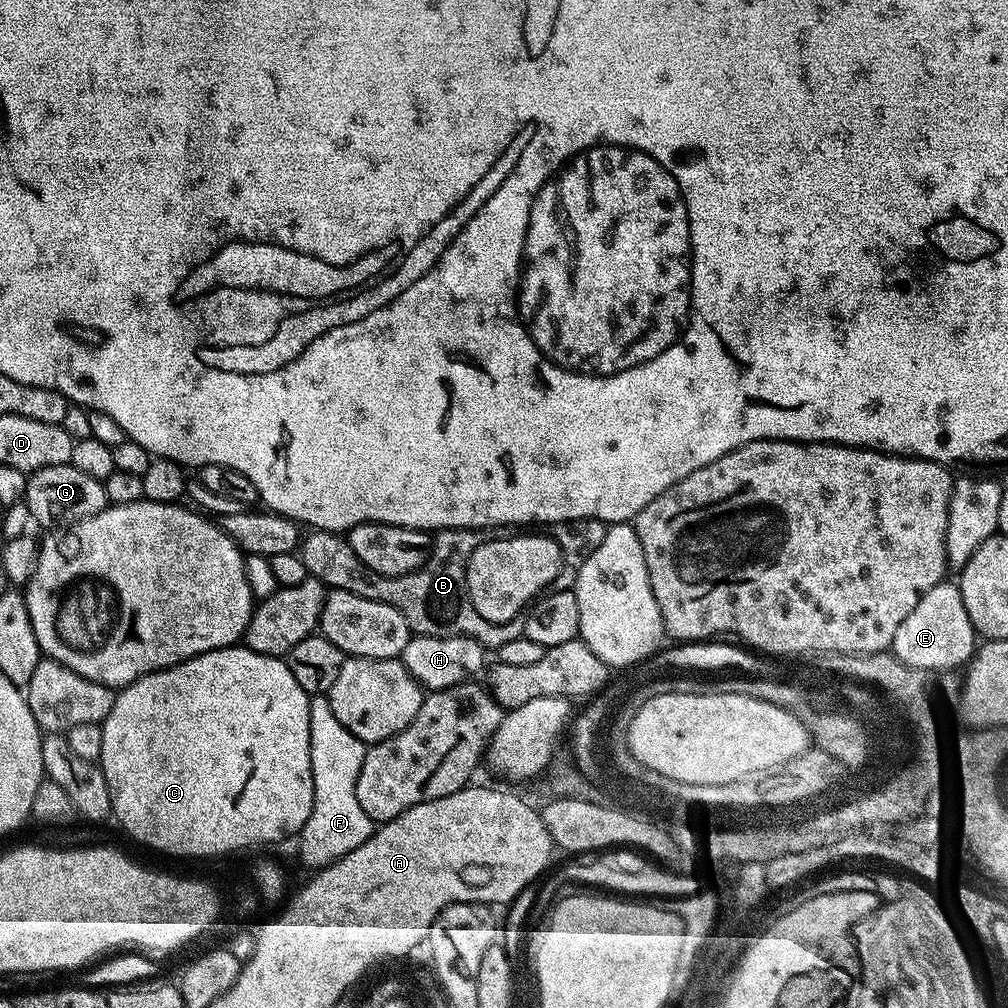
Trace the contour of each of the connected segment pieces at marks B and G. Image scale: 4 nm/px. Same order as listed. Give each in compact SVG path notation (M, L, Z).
M490 528L439 529L422 567L417 572L401 576L387 576L378 574L378 570L370 570L370 566L350 550L347 539L334 532L309 531L299 545L298 555L311 579L320 580L329 589L346 590L350 594L394 606L417 636L469 636L485 650L495 650L524 635L524 621L517 618L505 624L488 622L471 604L465 564L476 547L490 542L493 537L494 532Z
M72 464L43 467L25 479L23 505L44 530L64 528L83 517L92 517L109 507L103 481L91 478Z

